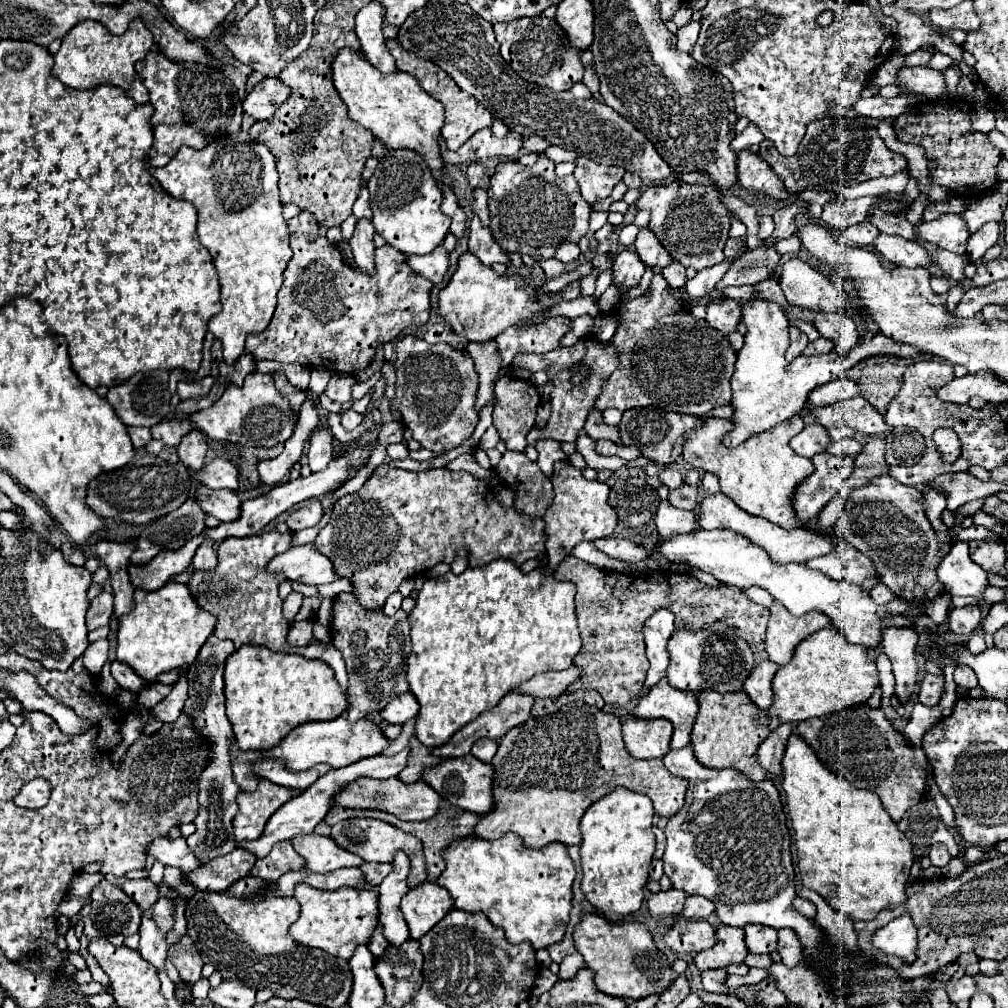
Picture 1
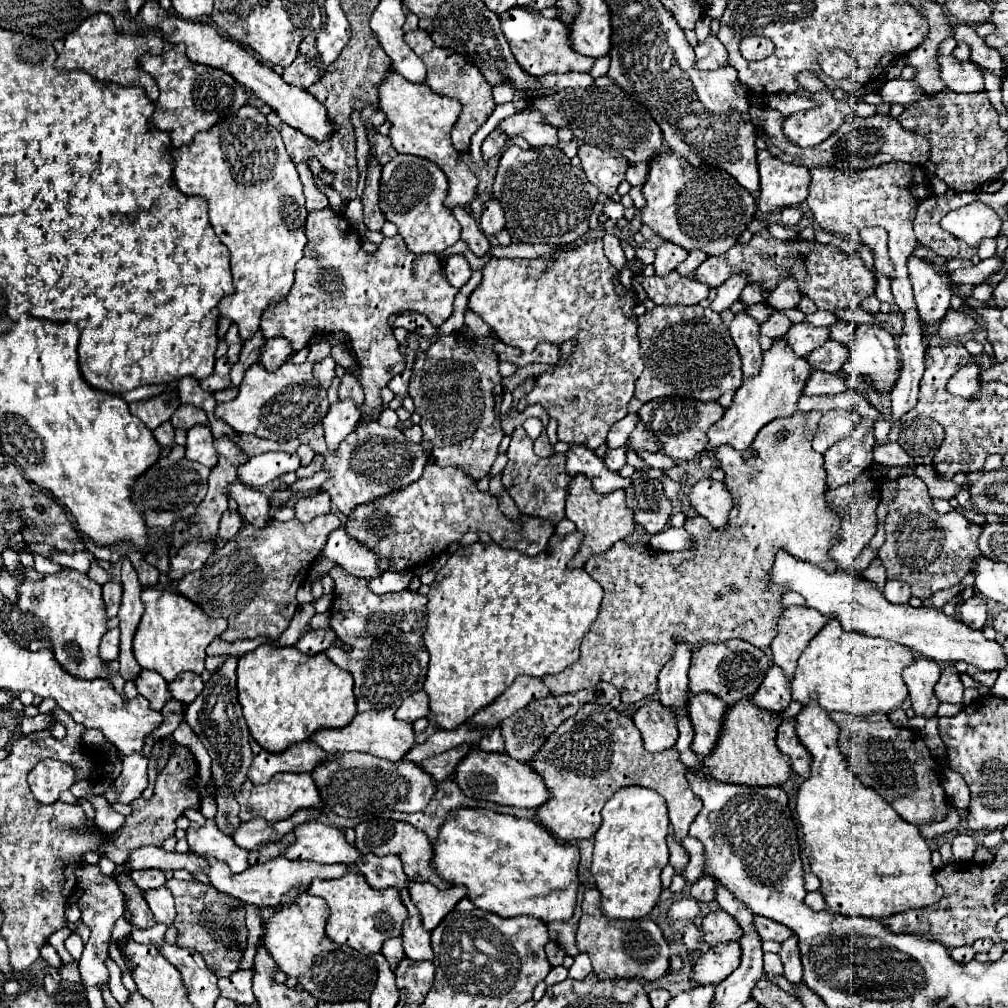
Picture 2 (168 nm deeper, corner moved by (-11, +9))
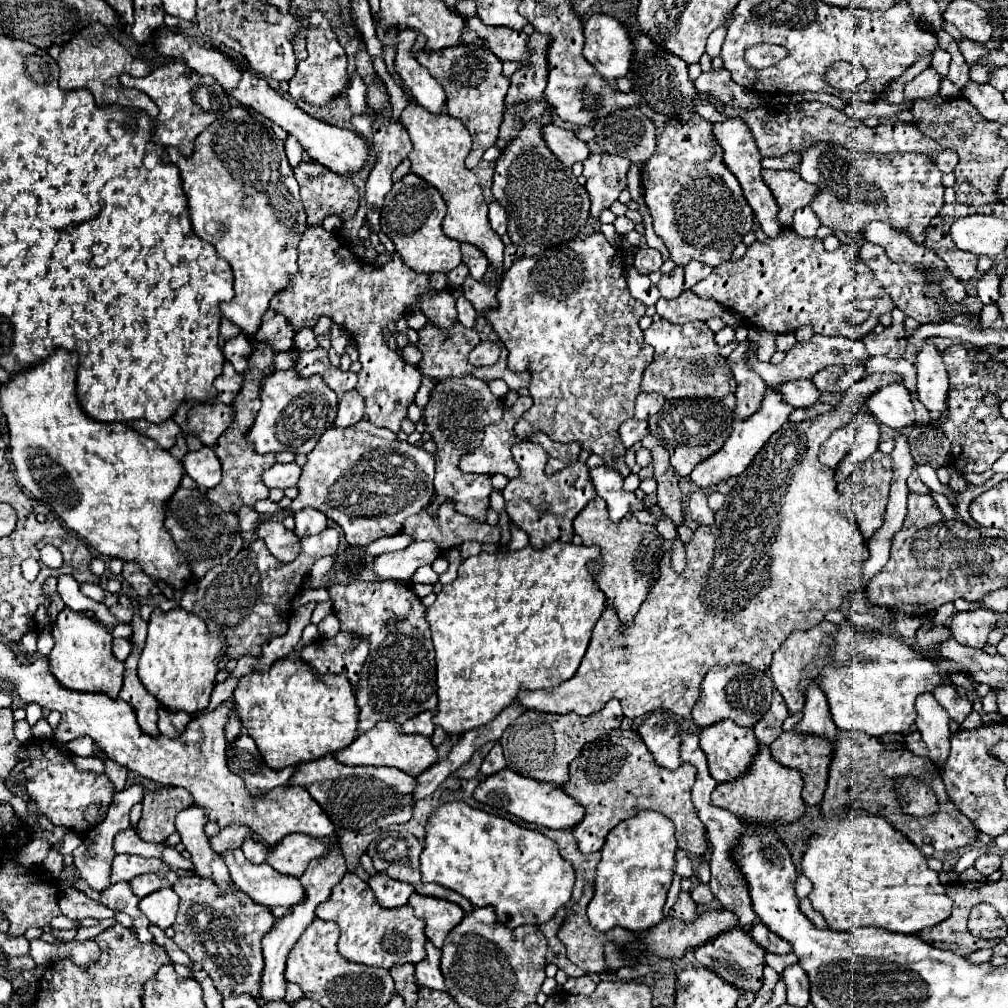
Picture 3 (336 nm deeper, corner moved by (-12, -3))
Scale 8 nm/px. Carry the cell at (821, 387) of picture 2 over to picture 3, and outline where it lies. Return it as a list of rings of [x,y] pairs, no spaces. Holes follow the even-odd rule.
[[[790,380],[776,386],[776,390],[782,394],[782,400],[786,400],[794,408],[808,408],[810,404],[816,404],[820,396],[812,380]]]

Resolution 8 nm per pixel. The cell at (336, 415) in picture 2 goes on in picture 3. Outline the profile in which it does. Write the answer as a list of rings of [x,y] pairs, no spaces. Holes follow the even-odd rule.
[[[358,390],[354,392],[346,392],[340,400],[340,406],[338,406],[338,416],[336,416],[336,422],[334,426],[340,426],[340,428],[346,428],[350,424],[356,424],[358,420],[362,420],[364,416],[364,400],[360,396]]]

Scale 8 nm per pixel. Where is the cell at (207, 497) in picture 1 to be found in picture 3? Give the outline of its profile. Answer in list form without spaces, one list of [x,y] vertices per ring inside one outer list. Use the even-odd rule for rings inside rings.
[[[262,522],[258,526],[258,538],[266,542],[268,550],[280,562],[290,562],[300,552],[300,538],[294,532],[288,532],[282,522]]]

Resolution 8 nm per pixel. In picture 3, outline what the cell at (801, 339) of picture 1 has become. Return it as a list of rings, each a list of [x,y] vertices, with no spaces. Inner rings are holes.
[[[812,336],[808,342],[796,342],[794,348],[790,352],[786,352],[786,358],[780,364],[772,364],[772,362],[760,362],[756,356],[758,344],[750,342],[748,350],[746,350],[746,366],[750,370],[754,370],[756,374],[760,374],[760,378],[766,382],[766,386],[776,386],[782,384],[786,380],[798,380],[798,378],[812,378],[818,370],[826,368],[826,366],[858,366],[864,364],[870,354],[866,350],[866,346],[862,344],[862,340],[850,340],[850,338],[826,338],[826,336]]]

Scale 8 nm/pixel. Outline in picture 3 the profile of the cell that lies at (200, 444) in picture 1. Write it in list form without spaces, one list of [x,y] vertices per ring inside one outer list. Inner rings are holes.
[[[204,446],[196,452],[188,452],[182,464],[186,468],[186,474],[202,488],[214,488],[222,478],[220,460],[210,446]]]

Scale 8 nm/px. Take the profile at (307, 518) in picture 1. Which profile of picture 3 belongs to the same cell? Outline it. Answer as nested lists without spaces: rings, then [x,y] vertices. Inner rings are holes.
[[[304,508],[300,512],[294,512],[294,520],[296,520],[296,536],[310,536],[310,534],[318,534],[328,526],[328,518],[322,516],[322,512],[314,510],[314,508]]]

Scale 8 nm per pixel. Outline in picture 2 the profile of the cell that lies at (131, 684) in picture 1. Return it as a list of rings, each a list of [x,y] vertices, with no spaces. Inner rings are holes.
[[[141,670],[137,674],[137,680],[133,680],[139,694],[145,696],[151,702],[153,710],[161,710],[163,704],[171,698],[171,694],[167,692],[167,682],[157,674],[157,672],[145,672]]]

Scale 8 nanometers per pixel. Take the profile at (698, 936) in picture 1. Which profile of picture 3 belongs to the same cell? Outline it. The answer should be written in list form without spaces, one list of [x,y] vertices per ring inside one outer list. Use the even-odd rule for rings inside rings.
[[[740,928],[736,930],[730,930],[726,934],[720,934],[718,938],[710,940],[708,944],[700,946],[696,952],[696,960],[712,970],[716,976],[722,976],[722,980],[726,980],[728,984],[732,984],[734,988],[742,990],[742,992],[758,992],[764,984],[764,976],[762,976],[762,970],[764,970],[764,950],[762,946],[758,946],[750,932],[742,932]]]

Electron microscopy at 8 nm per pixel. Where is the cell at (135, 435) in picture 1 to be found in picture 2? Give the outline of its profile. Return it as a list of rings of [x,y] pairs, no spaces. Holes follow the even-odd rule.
[[[169,422],[157,426],[157,428],[153,430],[153,434],[155,434],[155,440],[157,440],[161,446],[169,446],[169,444],[173,442],[173,426],[171,426]]]

